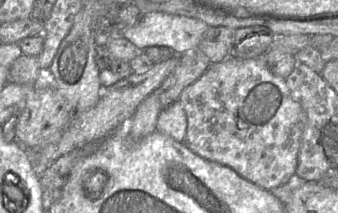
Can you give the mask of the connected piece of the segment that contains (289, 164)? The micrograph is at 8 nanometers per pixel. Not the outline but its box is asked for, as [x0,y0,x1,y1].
[179,58,305,190]

